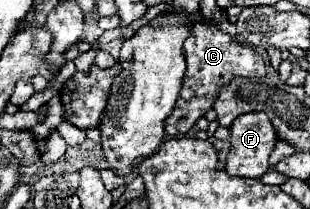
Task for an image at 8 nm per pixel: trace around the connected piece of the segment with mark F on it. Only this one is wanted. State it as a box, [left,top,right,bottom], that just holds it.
[226,112,276,178]

